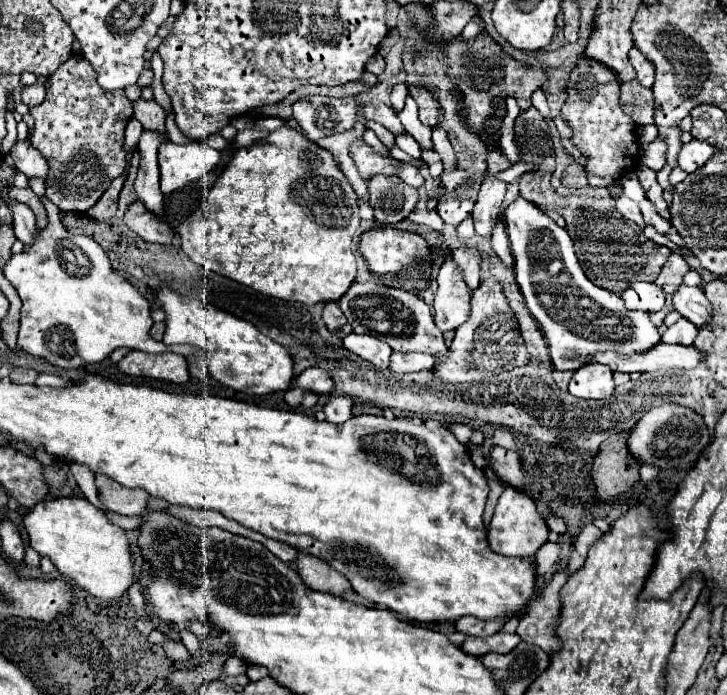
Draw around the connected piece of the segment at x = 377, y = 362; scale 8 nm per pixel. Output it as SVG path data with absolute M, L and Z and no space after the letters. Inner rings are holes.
M350 332L344 340L342 340L344 348L354 352L356 356L368 360L370 364L374 364L376 368L380 370L386 370L388 368L388 362L390 362L390 346L384 342L384 340L378 340L374 336L360 336L360 334L354 334Z

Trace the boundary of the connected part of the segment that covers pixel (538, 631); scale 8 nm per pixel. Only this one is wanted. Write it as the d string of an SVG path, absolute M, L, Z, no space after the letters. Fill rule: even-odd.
M566 570L554 574L552 582L544 588L544 592L528 604L526 614L522 614L520 626L516 630L516 634L524 642L536 644L548 654L556 652L556 636L552 628L556 626L556 620L558 620L558 612L560 612L558 592L564 586L566 576L568 576Z

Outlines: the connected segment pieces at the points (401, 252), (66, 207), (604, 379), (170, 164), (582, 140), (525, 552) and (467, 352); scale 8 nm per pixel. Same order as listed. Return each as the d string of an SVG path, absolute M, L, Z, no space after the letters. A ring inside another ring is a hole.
M390 226L376 227L362 234L358 250L366 258L368 268L378 276L400 272L412 262L430 260L424 238Z
M70 56L48 80L46 80L46 100L40 104L40 106L34 106L30 108L30 114L34 118L34 132L32 132L32 146L40 146L38 152L46 158L48 162L48 178L46 178L46 198L56 204L62 212L86 212L90 206L94 206L98 202L98 198L104 194L104 190L110 186L110 182L114 178L118 178L124 168L126 168L126 152L122 150L122 144L124 144L124 128L128 124L128 120L132 118L132 102L124 96L124 92L102 92L102 88L98 88L98 84L94 84L94 72L90 72L90 64L86 64L86 60L82 60L82 56ZM82 146L100 146L100 154L90 154L88 148L82 148Z
M588 364L574 372L568 392L576 398L586 400L602 400L610 398L614 392L614 378L612 370L604 364Z
M164 142L158 148L160 164L160 188L164 194L176 192L190 182L200 180L220 160L220 152L206 142L170 144Z
M582 56L578 60L578 66L570 74L566 92L568 98L560 110L560 116L572 130L572 144L586 158L584 170L600 178L634 172L640 160L640 144L634 132L634 120L618 106L620 82L614 70L610 70L606 64L598 64L598 60L594 58Z
M506 486L502 496L498 498L494 516L488 526L488 544L494 552L504 556L516 556L516 558L530 558L536 554L536 550L546 542L548 538L548 526L544 520L544 514L540 514L536 502L526 496L524 492L518 492L516 488Z
M484 280L472 294L472 308L468 320L456 328L454 340L448 348L446 358L436 358L434 362L434 378L446 384L462 384L474 382L478 378L488 378L502 370L510 370L528 362L528 352L524 348L518 322L508 308L508 302L502 294L498 280Z

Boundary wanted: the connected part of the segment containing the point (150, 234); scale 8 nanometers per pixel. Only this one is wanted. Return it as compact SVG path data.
M142 202L130 204L130 208L124 214L124 224L136 232L140 238L146 238L148 242L158 242L158 244L170 244L174 232L166 228L166 224L158 224L146 208L142 208Z

